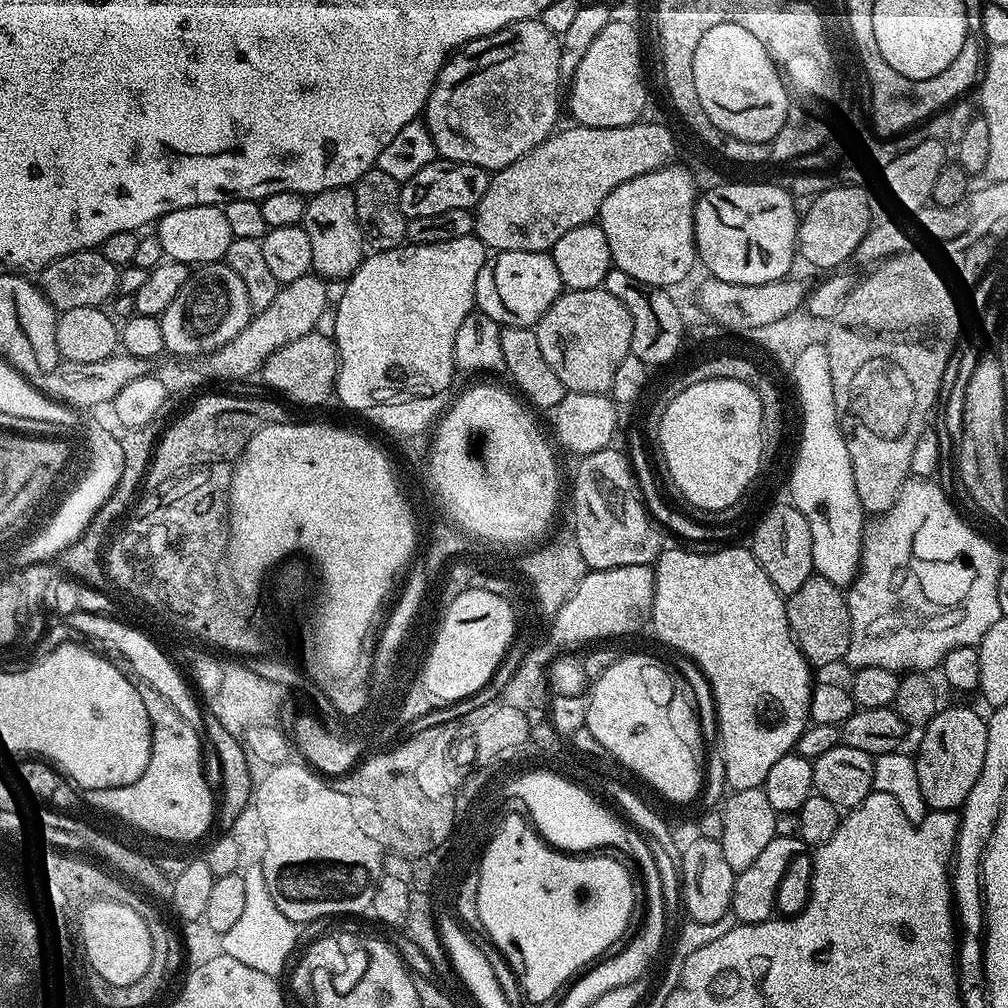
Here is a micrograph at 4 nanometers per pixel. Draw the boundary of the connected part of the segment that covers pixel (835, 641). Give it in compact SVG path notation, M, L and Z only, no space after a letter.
M813 574L798 590L790 593L786 600L788 621L796 645L802 650L813 669L819 670L827 664L836 664L845 659L850 646L850 610L848 597L841 585Z

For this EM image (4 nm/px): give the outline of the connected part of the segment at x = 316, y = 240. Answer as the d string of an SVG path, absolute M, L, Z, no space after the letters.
M351 187L322 190L307 197L302 227L310 237L312 272L325 281L347 281L366 258L366 241L358 226L358 210L354 210Z

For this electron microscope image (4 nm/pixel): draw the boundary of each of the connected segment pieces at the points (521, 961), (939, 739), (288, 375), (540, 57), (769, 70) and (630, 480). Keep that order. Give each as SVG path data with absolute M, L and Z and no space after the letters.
M509 821L506 827L496 835L496 844L488 847L488 860L482 861L482 882L480 883L480 906L478 914L481 915L480 928L482 932L492 939L491 947L495 950L508 952L508 960L516 964L516 972L520 972L520 980L524 980L524 988L540 1000L540 996L548 998L548 992L560 984L560 980L566 980L568 972L579 972L588 967L592 961L597 960L603 952L617 945L620 935L628 929L630 922L630 910L634 906L634 894L632 893L632 879L619 859L611 860L608 854L569 854L563 850L557 850L548 842L540 844L535 837L529 834L528 827L521 821Z
M944 708L937 711L936 716L922 729L924 736L920 740L920 749L914 752L916 769L918 770L918 786L920 799L929 809L938 812L950 812L959 809L959 804L967 805L973 792L977 791L982 774L982 762L986 762L987 719L979 716L972 708Z
M317 332L306 334L295 342L286 342L264 359L264 367L258 376L276 392L285 396L285 401L293 400L296 404L324 404L334 396L336 371L340 369L340 357L336 355L336 346L331 336Z
M538 18L514 22L453 51L434 82L422 121L433 139L437 157L459 164L473 164L493 173L510 166L510 162L518 162L522 154L534 150L534 146L557 131L560 108L562 112L560 87L560 37L546 30Z
M723 24L706 30L694 50L694 90L710 122L726 137L769 143L786 121L787 92L772 55L750 30Z
M609 446L598 450L594 454L583 457L579 463L580 465L576 468L576 481L572 484L572 528L576 531L574 533L574 539L578 550L582 550L582 558L584 559L585 565L589 569L598 571L606 571L611 568L629 568L630 566L638 566L639 564L651 565L662 551L662 543L660 544L660 535L662 535L662 532L656 521L649 516L648 507L644 504L643 498L640 497L640 487L636 481L635 474L632 472L632 463L629 462L627 455L621 449L619 452L616 446Z

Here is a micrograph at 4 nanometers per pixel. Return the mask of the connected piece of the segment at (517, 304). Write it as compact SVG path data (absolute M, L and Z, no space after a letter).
M498 252L489 255L478 274L475 307L501 328L532 328L563 291L558 266L548 252Z

